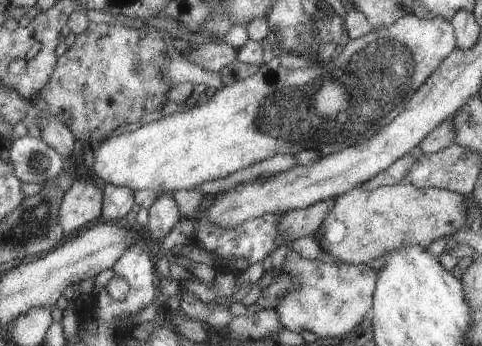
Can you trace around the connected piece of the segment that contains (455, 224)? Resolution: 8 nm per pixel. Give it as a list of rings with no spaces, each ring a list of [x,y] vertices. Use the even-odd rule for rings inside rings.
[[[398,183],[367,191],[355,186],[335,197],[317,229],[319,235],[325,235],[328,223],[343,223],[343,239],[338,243],[330,243],[322,237],[318,245],[333,259],[348,264],[367,264],[370,259],[393,252],[401,246],[417,245],[426,249],[436,239],[447,238],[465,227],[465,217],[465,196],[443,188],[418,188]]]

